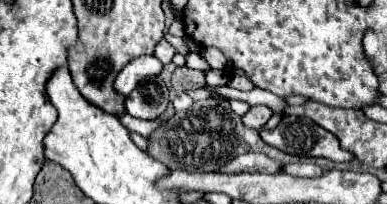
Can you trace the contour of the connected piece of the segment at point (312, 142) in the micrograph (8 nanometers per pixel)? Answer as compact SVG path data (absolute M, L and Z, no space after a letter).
M283 117L273 131L261 131L261 139L295 157L325 157L351 161L355 155L339 147L339 139L307 117Z

